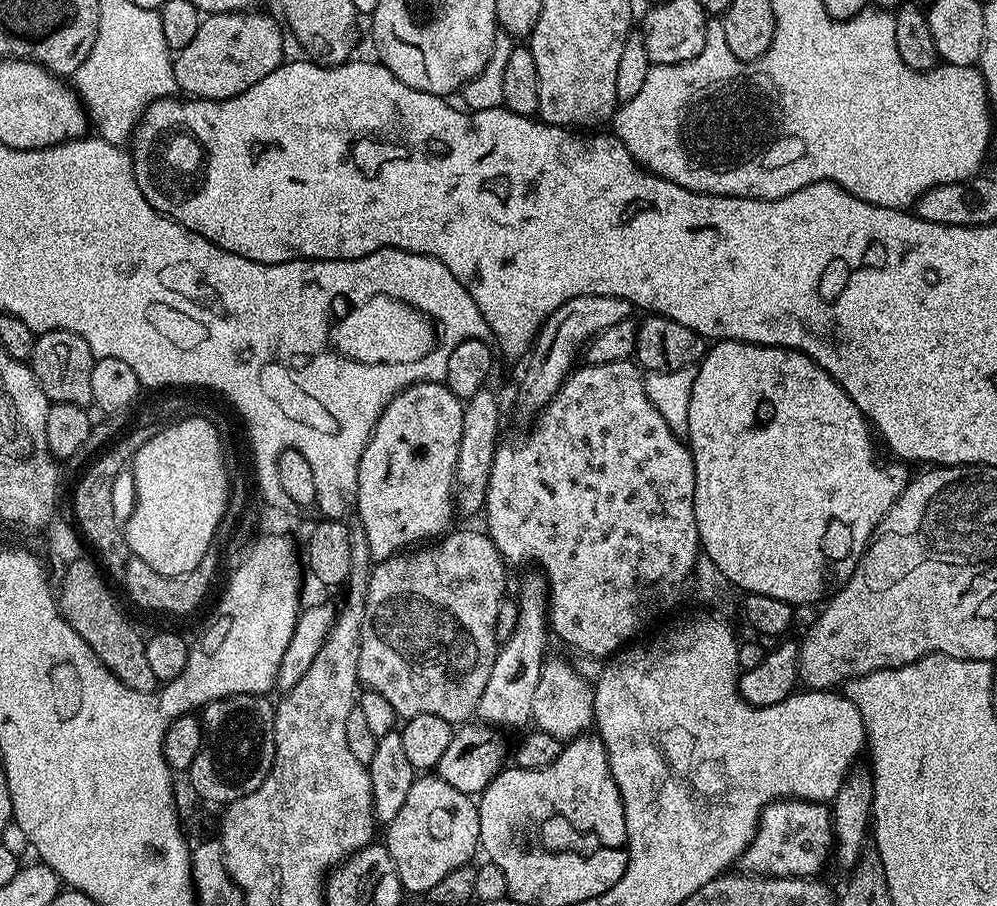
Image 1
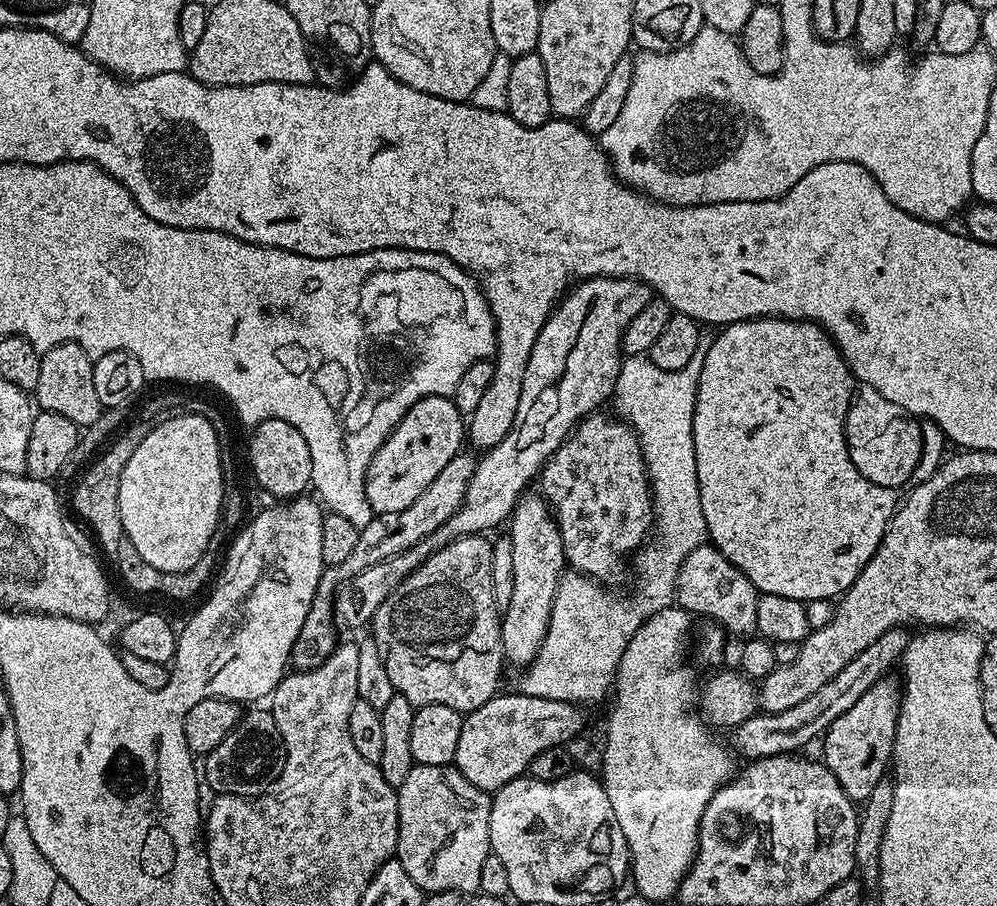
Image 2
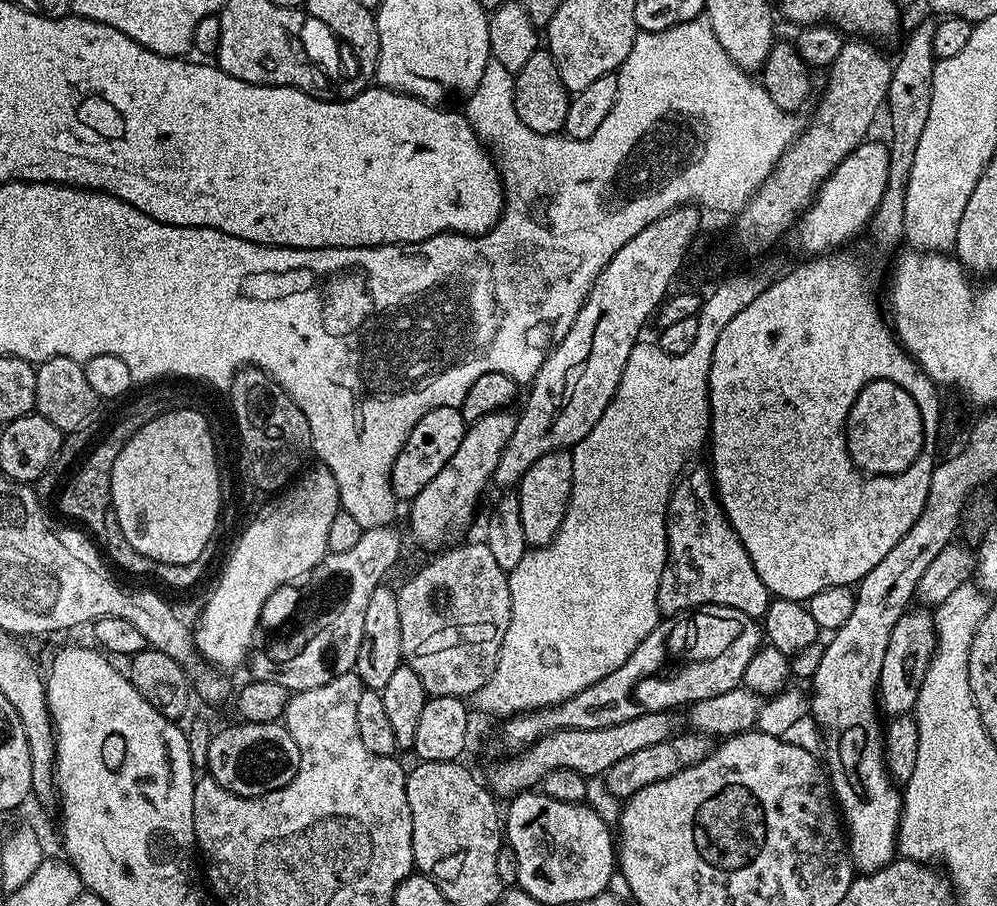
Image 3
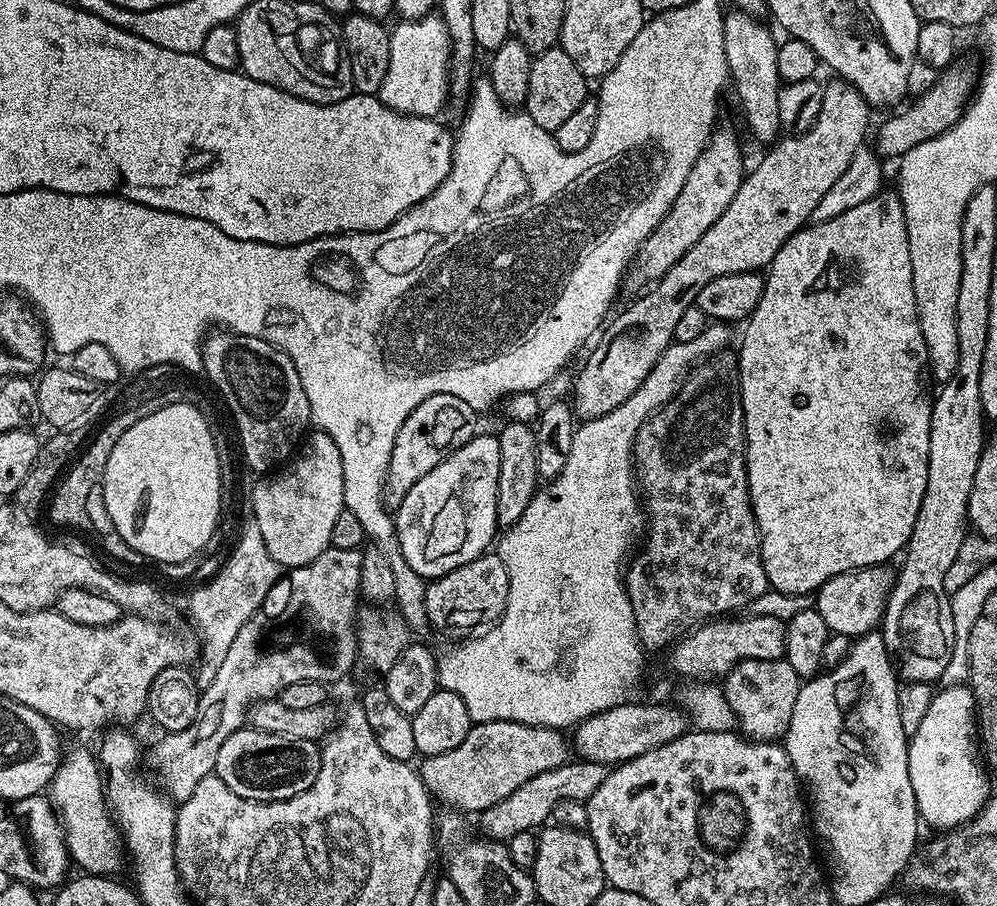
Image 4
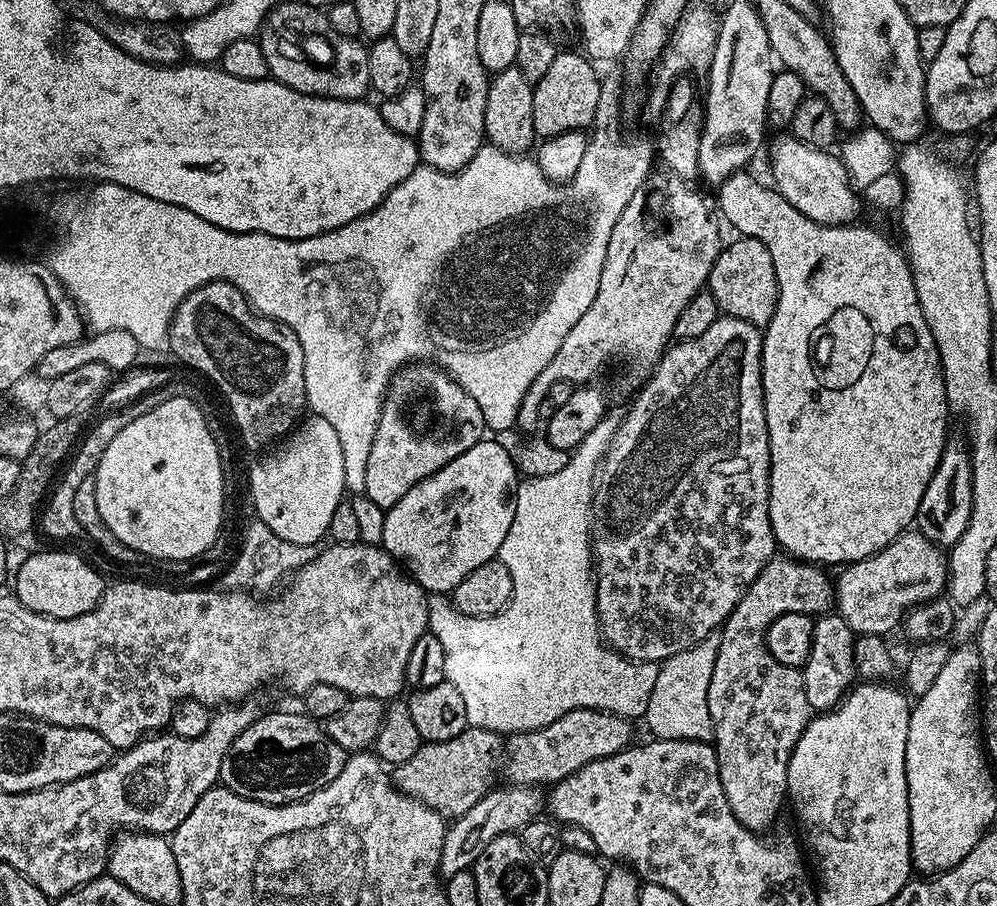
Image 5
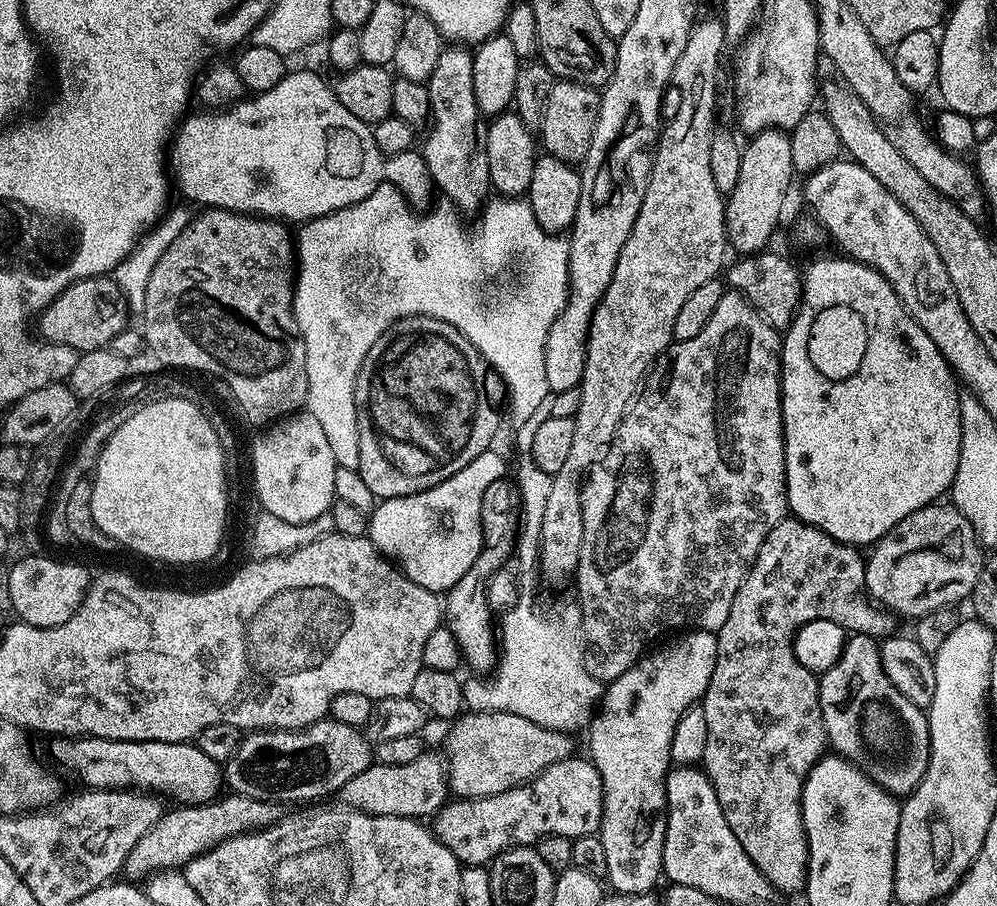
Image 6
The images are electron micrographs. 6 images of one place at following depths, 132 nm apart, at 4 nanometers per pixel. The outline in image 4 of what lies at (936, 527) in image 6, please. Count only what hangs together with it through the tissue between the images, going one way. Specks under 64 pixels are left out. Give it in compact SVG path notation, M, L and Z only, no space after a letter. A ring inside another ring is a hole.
M889 565L858 568L852 572L843 572L832 579L828 579L815 593L815 609L825 622L829 633L840 633L849 638L862 636L873 631L882 621L884 608L887 604L888 593L895 584L895 569Z

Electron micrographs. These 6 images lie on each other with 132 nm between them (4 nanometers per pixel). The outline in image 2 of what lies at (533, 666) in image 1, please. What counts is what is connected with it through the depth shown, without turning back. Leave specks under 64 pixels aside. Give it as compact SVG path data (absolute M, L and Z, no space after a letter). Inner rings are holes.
M535 495L521 498L506 524L514 557L514 595L510 606L503 609L500 629L504 659L509 665L527 666L538 654L550 626L558 582L566 571L562 534L555 515L543 495Z

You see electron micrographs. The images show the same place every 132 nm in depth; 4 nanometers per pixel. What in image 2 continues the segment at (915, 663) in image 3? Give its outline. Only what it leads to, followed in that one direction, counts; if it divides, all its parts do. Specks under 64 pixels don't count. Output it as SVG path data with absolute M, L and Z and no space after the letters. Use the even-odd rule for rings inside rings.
M895 675L882 677L842 718L834 718L827 732L822 737L824 756L822 763L832 771L834 778L846 790L846 794L854 802L863 802L870 798L874 786L886 778L886 772L892 763L892 747L898 726L898 714L902 699L902 684Z

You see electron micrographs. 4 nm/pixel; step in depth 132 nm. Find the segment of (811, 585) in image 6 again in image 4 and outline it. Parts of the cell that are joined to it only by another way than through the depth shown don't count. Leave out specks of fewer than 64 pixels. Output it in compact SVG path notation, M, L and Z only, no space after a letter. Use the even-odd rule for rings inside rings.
M741 660L723 677L725 700L736 715L738 728L747 739L757 742L776 742L790 726L790 714L794 702L798 702L798 690L802 678L787 660Z

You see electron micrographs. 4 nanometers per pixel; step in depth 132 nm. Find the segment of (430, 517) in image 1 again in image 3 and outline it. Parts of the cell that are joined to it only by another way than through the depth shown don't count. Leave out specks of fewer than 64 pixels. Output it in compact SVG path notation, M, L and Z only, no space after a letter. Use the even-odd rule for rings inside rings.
M435 408L416 423L392 467L392 492L397 501L411 502L429 484L434 474L438 474L438 470L454 458L454 450L458 450L465 431L466 425L459 408Z

